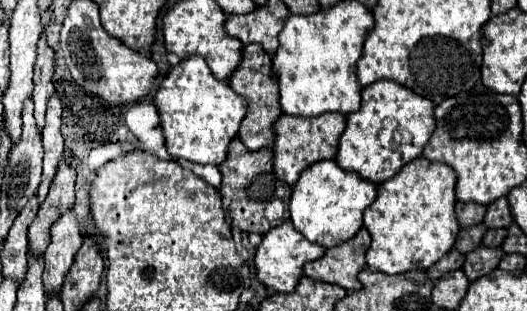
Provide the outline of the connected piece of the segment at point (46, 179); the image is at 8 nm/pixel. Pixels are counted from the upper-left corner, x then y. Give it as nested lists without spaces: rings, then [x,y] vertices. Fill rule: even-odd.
[[[53,95],[49,99],[49,107],[47,107],[47,117],[45,117],[45,127],[43,127],[43,173],[41,173],[41,183],[39,183],[39,191],[37,191],[37,199],[39,203],[45,201],[45,195],[49,191],[49,185],[57,173],[59,161],[63,157],[63,137],[61,137],[61,101],[57,95]]]

